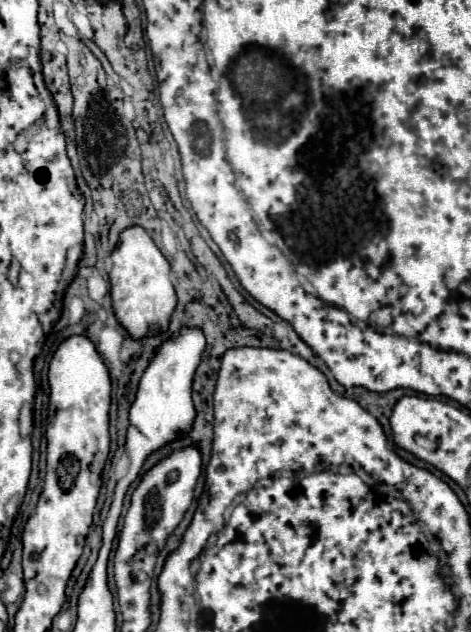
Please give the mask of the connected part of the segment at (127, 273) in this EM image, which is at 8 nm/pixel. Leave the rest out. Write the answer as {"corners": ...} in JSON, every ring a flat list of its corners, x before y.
{"corners":[[138,224,124,228,110,258,110,294,116,320,130,332,132,338,168,330,168,320,176,306,176,292,170,282,170,264,148,232]]}

